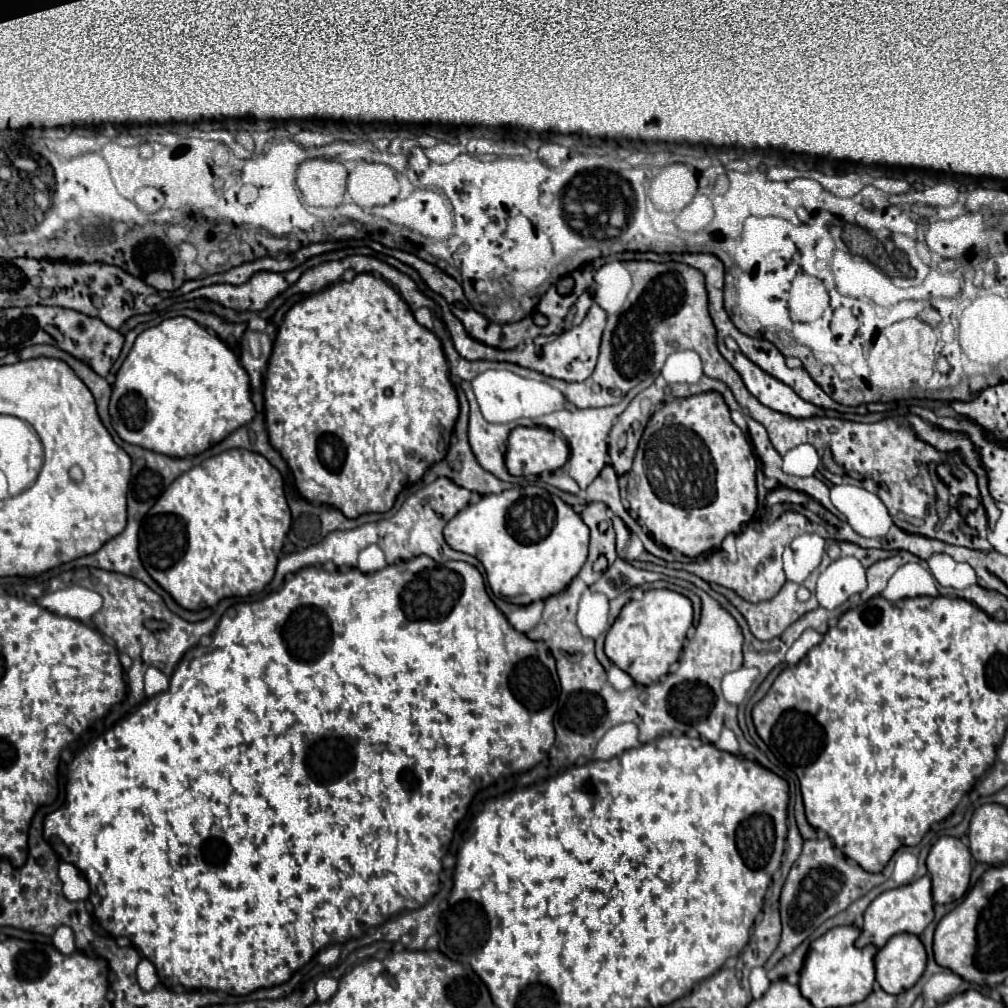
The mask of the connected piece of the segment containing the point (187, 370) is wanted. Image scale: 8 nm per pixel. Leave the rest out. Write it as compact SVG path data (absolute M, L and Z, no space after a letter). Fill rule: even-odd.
M174 317L146 329L136 337L130 355L116 375L110 399L110 415L112 427L122 441L168 457L186 457L206 451L234 429L248 425L256 411L250 401L250 379L238 357L216 335L210 335L196 321L188 317Z

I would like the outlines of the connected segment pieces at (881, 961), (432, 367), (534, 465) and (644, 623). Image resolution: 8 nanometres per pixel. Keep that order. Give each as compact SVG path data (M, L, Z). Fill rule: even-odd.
M894 935L874 957L876 981L890 993L908 991L924 973L926 951L916 935Z
M360 273L350 283L336 281L336 283L328 285L326 289L296 303L286 313L286 317L278 329L272 357L270 357L268 371L266 371L264 413L266 413L266 429L268 429L270 443L288 463L288 467L294 475L298 493L310 503L336 507L348 519L356 519L364 513L390 511L398 493L404 487L412 487L416 481L420 481L424 477L424 473L432 465L440 463L446 457L450 435L452 435L450 431L454 431L454 423L458 419L458 397L456 397L454 385L448 379L448 361L444 357L438 337L432 331L428 331L426 327L422 327L420 323L416 323L406 301L382 277L372 275L372 273Z
M516 427L512 429L510 437L508 437L508 451L506 451L506 467L508 473L518 477L518 475L540 475L544 471L558 471L564 467L564 463L570 457L570 449L568 443L558 437L556 433L552 433L550 429L542 429L542 427Z
M668 589L646 591L640 601L628 601L622 607L606 635L604 651L616 667L634 679L634 683L648 687L664 677L670 665L678 661L692 619L692 603L684 595Z

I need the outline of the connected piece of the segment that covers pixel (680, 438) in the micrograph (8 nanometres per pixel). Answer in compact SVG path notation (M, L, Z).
M714 391L700 393L686 399L674 399L652 415L640 439L634 467L628 473L626 501L640 523L648 525L656 543L688 557L698 557L704 551L718 549L726 535L740 533L742 525L752 521L758 507L756 471L752 447L742 429L732 421L722 395Z

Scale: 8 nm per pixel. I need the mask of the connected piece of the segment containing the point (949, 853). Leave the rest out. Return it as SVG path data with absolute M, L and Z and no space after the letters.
M940 837L926 859L928 875L932 879L934 903L954 903L962 899L970 883L970 851L956 837Z

